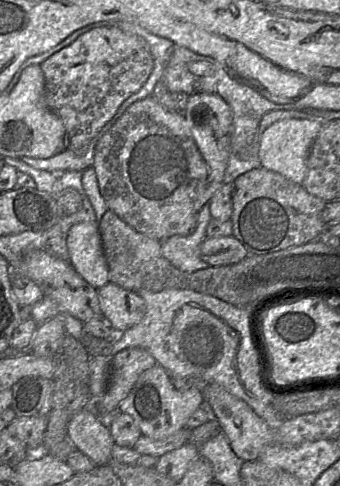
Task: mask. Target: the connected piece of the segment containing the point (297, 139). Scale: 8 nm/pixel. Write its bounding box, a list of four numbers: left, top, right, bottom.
[259,118,323,185]

